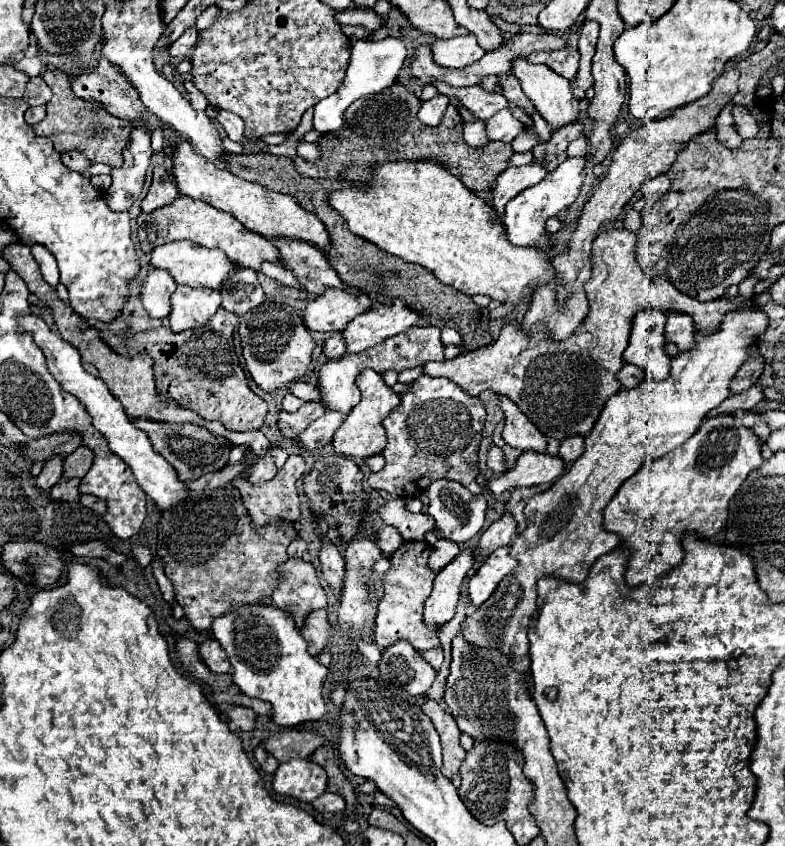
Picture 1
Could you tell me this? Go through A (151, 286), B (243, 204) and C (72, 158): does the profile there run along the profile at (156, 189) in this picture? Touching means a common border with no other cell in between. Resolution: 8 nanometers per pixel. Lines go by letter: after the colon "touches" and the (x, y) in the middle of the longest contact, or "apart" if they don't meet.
A: apart
B: touches (175, 183)
C: apart

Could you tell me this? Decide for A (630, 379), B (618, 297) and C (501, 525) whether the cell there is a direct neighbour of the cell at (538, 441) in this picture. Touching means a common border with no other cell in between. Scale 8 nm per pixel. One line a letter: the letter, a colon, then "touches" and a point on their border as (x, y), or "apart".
A: apart
B: touches (524, 413)
C: apart

